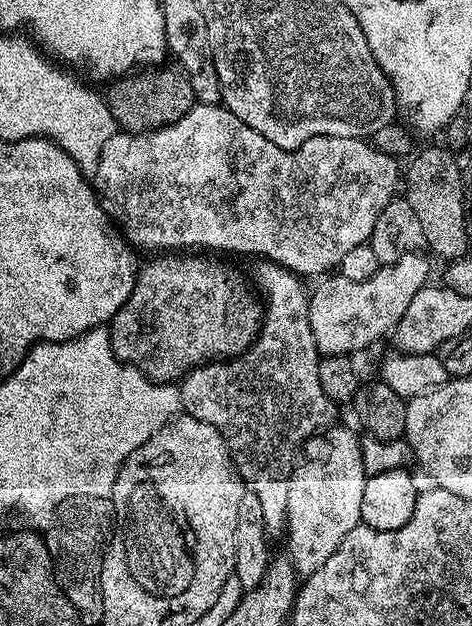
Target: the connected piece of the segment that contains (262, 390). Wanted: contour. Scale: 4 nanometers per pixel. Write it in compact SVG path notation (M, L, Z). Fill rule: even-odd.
M262 259L259 260L257 264L258 266L254 269L254 277L258 280L259 287L262 288L263 294L261 293L261 296L264 298L264 316L262 319L262 328L259 329L254 344L240 357L222 359L217 363L200 365L197 369L192 369L189 373L185 374L180 381L180 405L184 410L185 416L200 419L204 423L216 427L216 431L222 433L224 443L230 452L230 460L234 462L238 475L244 482L245 488L249 490L249 492L254 493L256 499L260 499L260 511L264 511L264 523L266 524L267 530L269 530L271 534L281 534L286 528L288 482L290 482L290 475L294 471L296 454L305 446L306 442L309 441L311 437L331 428L331 426L335 424L334 409L336 410L336 405L335 402L328 399L328 395L324 395L324 387L320 387L320 371L318 370L320 354L316 347L314 336L312 335L308 289L305 289L305 287L298 282L301 280L297 274L291 273L290 270L283 268L282 265L277 265L274 261Z

